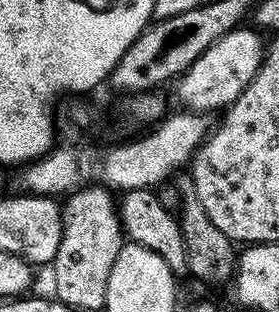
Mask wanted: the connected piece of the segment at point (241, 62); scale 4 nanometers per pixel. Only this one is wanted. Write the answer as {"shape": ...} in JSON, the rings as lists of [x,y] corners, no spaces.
{"shape":[[[245,27],[231,29],[222,39],[218,39],[202,55],[194,59],[194,63],[180,74],[176,85],[176,97],[181,101],[185,110],[201,115],[211,114],[211,109],[217,111],[232,105],[234,99],[248,85],[249,79],[256,73],[256,66],[262,56],[262,41],[252,37]]]}

